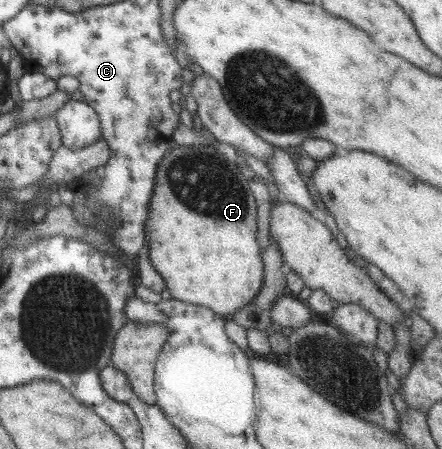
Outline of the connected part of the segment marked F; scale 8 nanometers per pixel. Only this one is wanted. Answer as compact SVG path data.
M210 141L205 145L171 144L171 151L156 165L154 186L148 201L147 235L149 260L162 277L171 298L202 305L224 317L247 305L263 285L263 265L256 236L256 207L248 180L235 162L228 161Z

